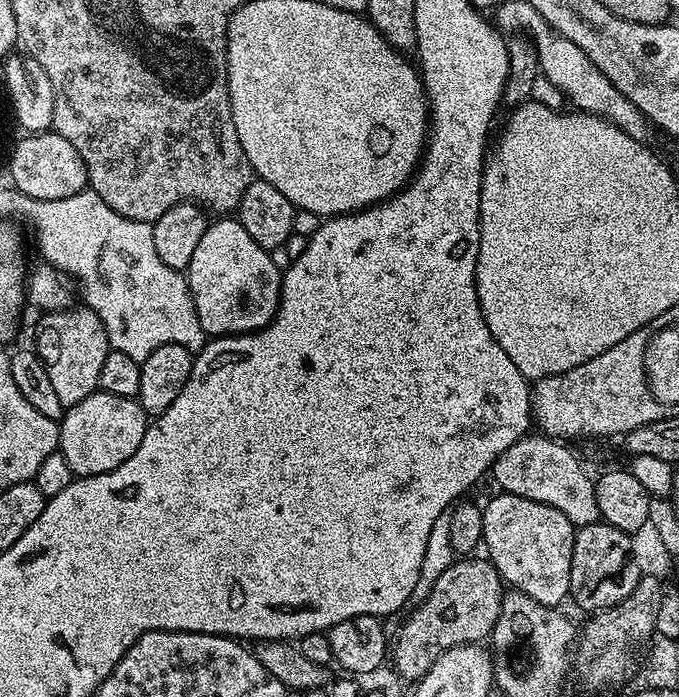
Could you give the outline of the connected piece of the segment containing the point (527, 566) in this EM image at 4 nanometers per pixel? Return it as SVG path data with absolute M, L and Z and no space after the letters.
M509 492L496 494L496 497L488 505L483 505L482 511L484 514L482 544L485 549L488 547L487 559L491 560L495 568L500 571L500 577L504 579L505 585L511 586L515 591L525 592L530 598L534 598L534 602L539 604L545 604L551 608L563 605L563 600L567 601L570 596L570 558L574 558L574 538L576 537L576 528L570 522L570 518L566 518L566 514L562 514L562 510L558 510L554 506L546 506L542 502L530 502L530 498L518 498Z

